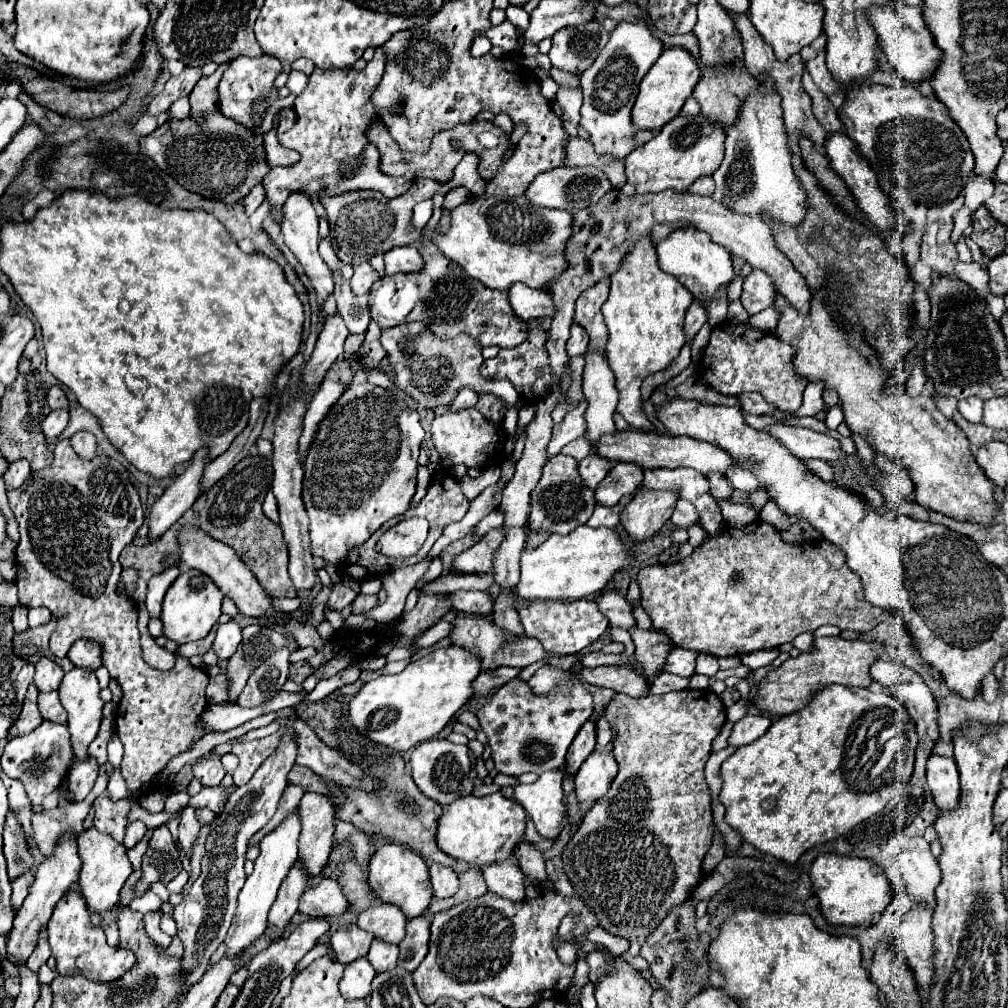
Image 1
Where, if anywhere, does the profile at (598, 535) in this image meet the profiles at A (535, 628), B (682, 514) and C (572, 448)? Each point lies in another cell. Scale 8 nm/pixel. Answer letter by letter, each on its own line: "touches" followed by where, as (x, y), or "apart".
A: touches (554, 599)
B: apart
C: apart

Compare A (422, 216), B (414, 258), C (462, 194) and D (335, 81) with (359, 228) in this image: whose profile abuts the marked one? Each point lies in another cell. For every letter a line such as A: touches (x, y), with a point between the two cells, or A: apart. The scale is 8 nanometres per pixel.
A: touches (412, 214)
B: touches (400, 246)
C: touches (463, 187)
D: touches (369, 189)

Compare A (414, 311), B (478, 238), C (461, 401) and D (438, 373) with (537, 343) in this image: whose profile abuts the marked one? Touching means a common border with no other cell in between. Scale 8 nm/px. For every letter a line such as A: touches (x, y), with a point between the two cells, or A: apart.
A: touches (521, 342)
B: touches (534, 319)
C: apart
D: touches (494, 378)

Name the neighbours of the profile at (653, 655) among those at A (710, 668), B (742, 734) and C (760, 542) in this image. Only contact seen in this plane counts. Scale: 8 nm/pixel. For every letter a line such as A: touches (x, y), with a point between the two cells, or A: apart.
A: apart
B: apart
C: touches (665, 635)

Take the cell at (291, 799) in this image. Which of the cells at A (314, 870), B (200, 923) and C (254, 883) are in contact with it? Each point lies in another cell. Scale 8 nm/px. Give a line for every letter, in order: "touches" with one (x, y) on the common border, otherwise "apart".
A: touches (299, 800)
B: touches (272, 817)
C: touches (277, 826)

